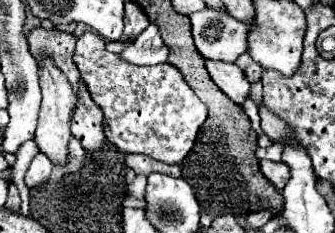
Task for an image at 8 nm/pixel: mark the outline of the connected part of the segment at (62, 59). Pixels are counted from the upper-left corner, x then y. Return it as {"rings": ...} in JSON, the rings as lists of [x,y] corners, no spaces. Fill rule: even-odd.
{"rings":[[[39,26],[39,28],[31,30],[27,40],[31,46],[31,54],[39,60],[37,52],[47,52],[47,56],[51,56],[55,60],[55,64],[67,76],[67,80],[73,88],[75,88],[75,84],[81,82],[79,70],[75,68],[75,62],[71,60],[71,52],[75,48],[75,36],[71,36],[67,32],[59,32],[57,28],[45,30]]]}

